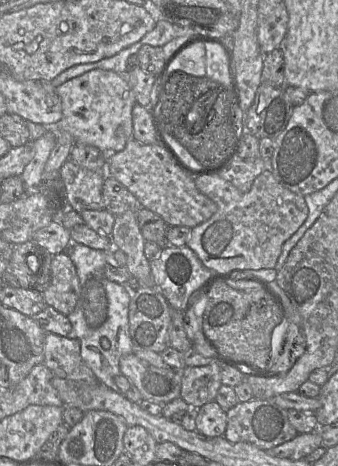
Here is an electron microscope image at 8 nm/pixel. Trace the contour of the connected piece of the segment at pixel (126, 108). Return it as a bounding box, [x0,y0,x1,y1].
[20,69,136,192]

